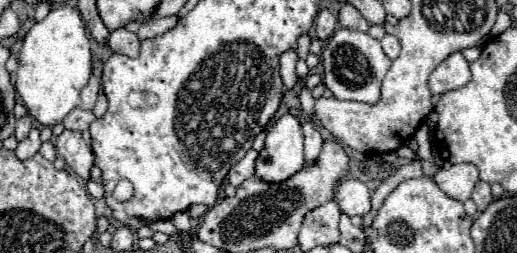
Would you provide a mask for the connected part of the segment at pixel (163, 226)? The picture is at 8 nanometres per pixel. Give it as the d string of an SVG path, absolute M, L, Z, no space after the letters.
M166 218L166 220L152 220L152 222L146 222L146 220L144 220L144 224L146 224L148 228L152 228L154 232L164 232L164 234L168 234L168 236L178 236L178 234L180 234L168 218Z

